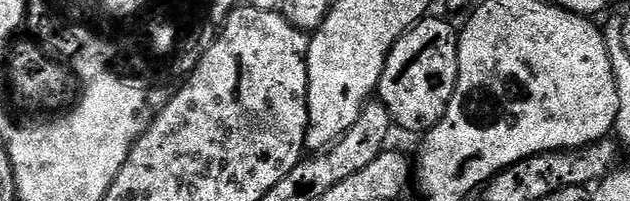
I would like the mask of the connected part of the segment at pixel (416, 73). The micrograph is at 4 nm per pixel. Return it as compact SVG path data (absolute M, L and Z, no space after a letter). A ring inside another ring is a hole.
M426 18L408 28L393 44L376 95L387 106L389 117L399 130L424 134L445 117L459 74L458 39L455 28L453 32L447 21Z

